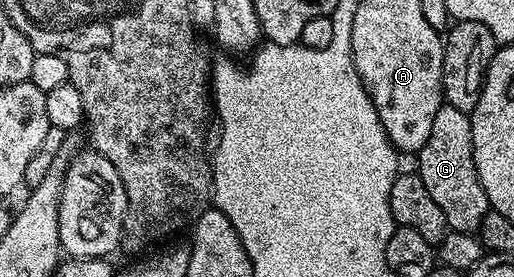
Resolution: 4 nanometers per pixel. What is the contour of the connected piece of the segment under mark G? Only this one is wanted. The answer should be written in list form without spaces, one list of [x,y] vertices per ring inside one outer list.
[[[441,105],[439,112],[435,112],[435,121],[431,123],[431,136],[427,136],[427,144],[416,151],[415,158],[415,172],[423,180],[431,200],[439,204],[446,227],[477,234],[483,224],[483,216],[491,207],[475,168],[469,115],[459,112],[459,108],[454,106]]]

